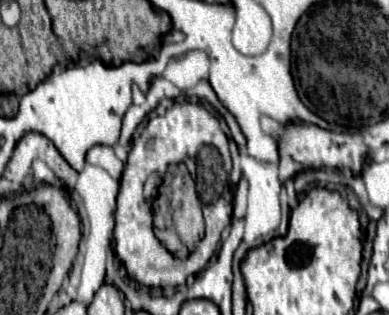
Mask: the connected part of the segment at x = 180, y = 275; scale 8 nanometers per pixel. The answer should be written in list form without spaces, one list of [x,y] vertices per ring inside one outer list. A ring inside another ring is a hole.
[[[176,102],[172,104],[166,114],[162,116],[152,116],[146,122],[144,132],[132,142],[132,150],[124,168],[124,174],[120,178],[120,194],[118,194],[118,206],[116,206],[116,228],[114,228],[114,244],[116,244],[116,254],[124,260],[124,268],[128,272],[134,274],[134,280],[146,288],[166,288],[166,286],[180,286],[186,282],[188,274],[198,274],[200,270],[206,268],[208,260],[212,258],[212,254],[216,252],[224,230],[230,226],[232,222],[232,192],[230,192],[230,170],[232,170],[232,158],[230,158],[230,148],[228,148],[228,138],[224,134],[224,130],[220,128],[220,122],[214,114],[210,114],[202,104],[190,104],[190,102]],[[172,162],[184,162],[188,166],[188,170],[192,172],[192,178],[196,180],[198,186],[198,196],[202,200],[202,212],[204,212],[204,220],[206,220],[206,234],[200,240],[200,244],[196,244],[196,248],[186,256],[180,258],[174,252],[168,252],[168,248],[164,248],[164,244],[160,244],[160,240],[156,240],[154,236],[154,228],[152,228],[152,216],[148,212],[148,204],[144,200],[144,180],[152,174],[152,172],[164,172],[168,168],[168,164]]]

